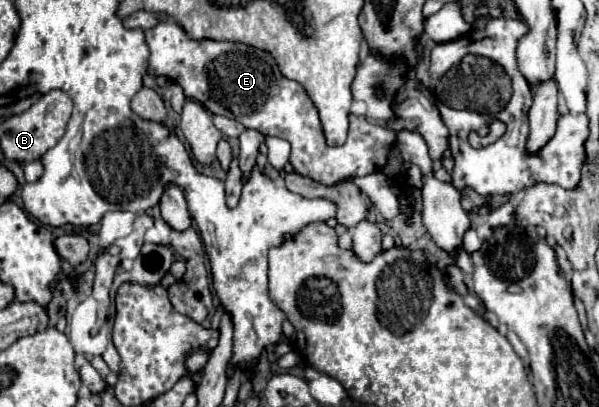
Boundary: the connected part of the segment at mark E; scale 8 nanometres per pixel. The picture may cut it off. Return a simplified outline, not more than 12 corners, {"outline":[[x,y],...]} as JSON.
{"outline":[[148,29],[150,75],[214,115],[292,145],[332,185],[380,171],[392,129],[350,113],[326,145],[318,111],[274,57]]}

